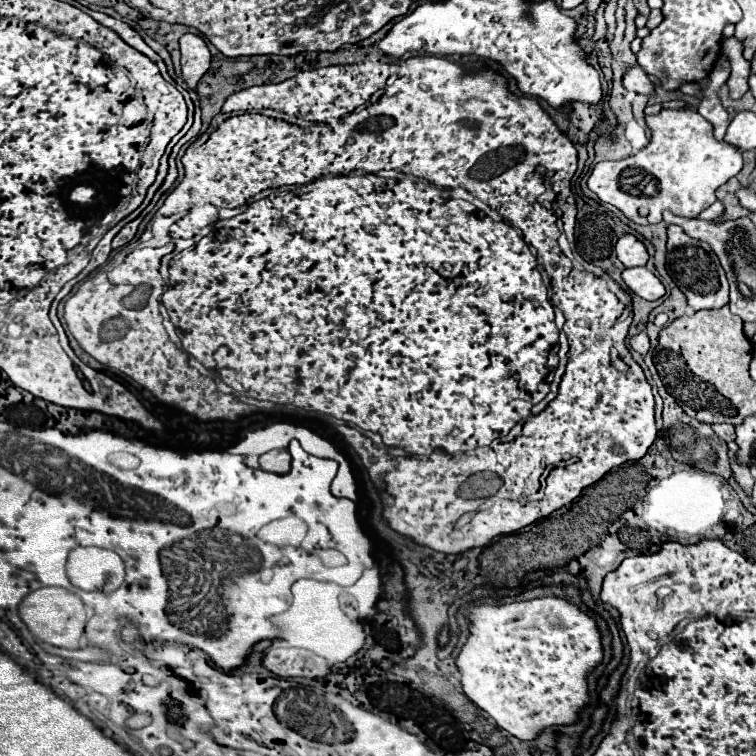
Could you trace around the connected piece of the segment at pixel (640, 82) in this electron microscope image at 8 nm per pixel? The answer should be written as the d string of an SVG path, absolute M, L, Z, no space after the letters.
M638 66L630 68L630 70L624 74L622 84L624 84L626 90L632 90L632 92L636 92L636 94L646 94L646 96L652 96L652 94L654 94L654 84L650 82L648 74L646 74L642 68L638 68Z

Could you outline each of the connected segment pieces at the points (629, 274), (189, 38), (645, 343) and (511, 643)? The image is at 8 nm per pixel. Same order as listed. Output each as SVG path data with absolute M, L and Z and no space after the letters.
M626 268L622 272L622 280L644 300L658 300L664 296L664 284L648 268Z
M186 32L180 38L180 52L182 52L182 74L184 82L190 88L196 88L202 74L210 68L210 50L206 42L192 32Z
M642 332L642 334L638 334L638 336L632 336L632 338L630 338L630 346L632 346L638 354L644 356L644 354L650 350L650 338L648 338L648 334Z
M538 598L538 600L530 600L530 602L512 602L512 604L504 604L504 606L476 606L470 612L470 636L468 642L464 644L456 666L460 668L460 680L462 680L462 688L464 694L482 710L486 710L500 728L504 728L506 732L510 732L512 736L520 738L520 740L534 740L534 736L538 732L542 732L546 726L554 726L554 724L572 724L576 722L576 714L582 710L582 706L588 702L588 688L586 688L586 676L588 672L602 660L602 646L600 646L600 634L596 628L596 622L580 612L576 606L572 606L566 600L560 598Z

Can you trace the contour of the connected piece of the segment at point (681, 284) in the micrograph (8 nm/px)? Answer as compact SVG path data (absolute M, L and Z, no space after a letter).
M668 226L666 264L668 264L670 276L674 278L678 288L684 292L686 302L692 310L722 308L728 304L728 280L716 254L712 254L712 248L706 242L688 238L684 230L680 230L680 226Z

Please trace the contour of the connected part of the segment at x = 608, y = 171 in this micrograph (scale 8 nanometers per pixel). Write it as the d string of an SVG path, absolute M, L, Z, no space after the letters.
M662 110L656 116L646 116L646 124L652 128L650 144L620 162L596 164L588 188L636 224L658 224L666 210L676 216L696 218L714 204L716 188L742 170L740 150L718 142L712 124L694 110Z

